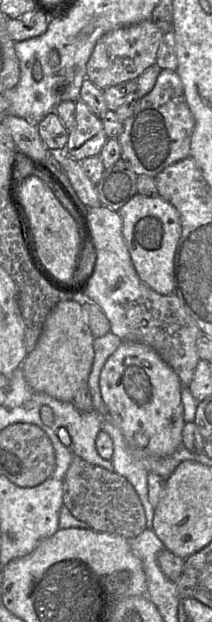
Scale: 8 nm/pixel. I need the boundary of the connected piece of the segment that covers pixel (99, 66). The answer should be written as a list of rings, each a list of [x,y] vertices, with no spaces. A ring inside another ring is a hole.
[[[151,19],[106,33],[96,43],[87,63],[87,79],[102,90],[136,80],[146,69],[157,63],[157,52],[163,36],[164,33]]]

